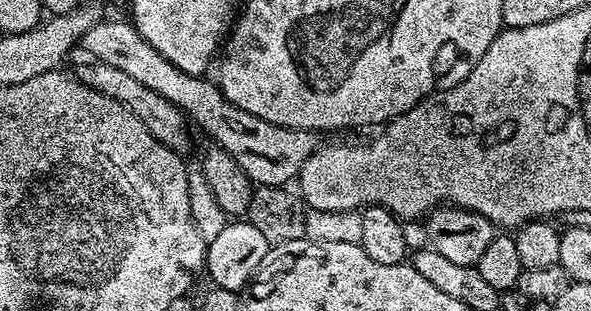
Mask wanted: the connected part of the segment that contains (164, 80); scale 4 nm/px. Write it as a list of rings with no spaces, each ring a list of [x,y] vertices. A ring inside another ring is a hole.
[[[103,19],[82,36],[80,49],[90,56],[87,58],[108,63],[108,67],[117,67],[131,79],[144,83],[148,91],[156,91],[156,95],[172,103],[195,126],[198,124],[214,140],[211,142],[217,148],[232,155],[255,186],[289,186],[302,172],[304,163],[308,163],[310,156],[320,148],[319,134],[315,130],[268,123],[256,115],[248,115],[248,111],[240,111],[240,107],[227,101],[222,88],[213,80],[205,81],[205,76],[185,73],[168,63],[168,59],[164,59],[164,55],[160,55],[160,51],[156,51],[156,47],[152,47],[152,43],[148,43],[148,39],[144,39],[144,35],[140,35],[138,28],[129,20],[110,20]]]

